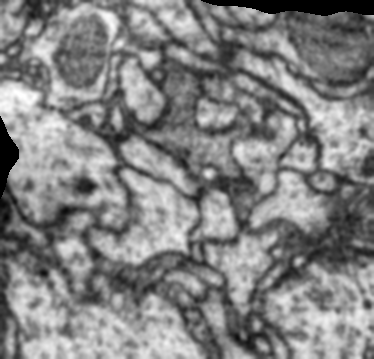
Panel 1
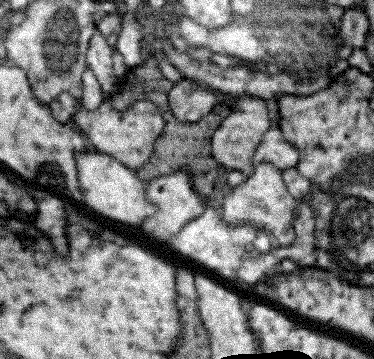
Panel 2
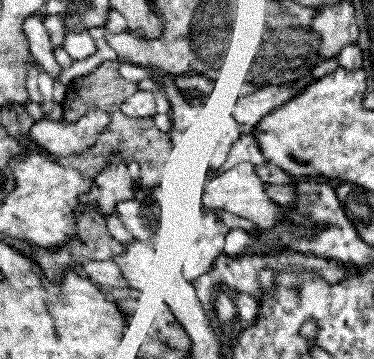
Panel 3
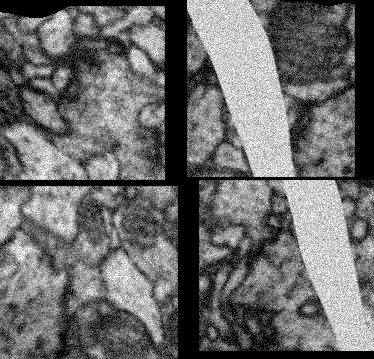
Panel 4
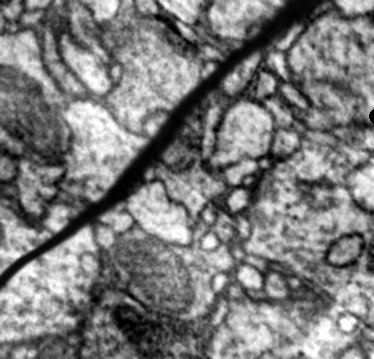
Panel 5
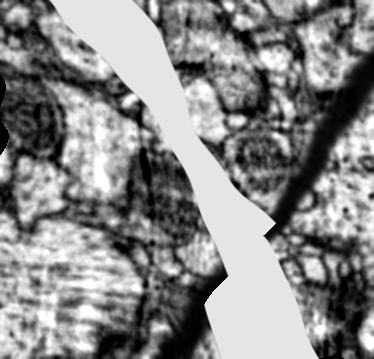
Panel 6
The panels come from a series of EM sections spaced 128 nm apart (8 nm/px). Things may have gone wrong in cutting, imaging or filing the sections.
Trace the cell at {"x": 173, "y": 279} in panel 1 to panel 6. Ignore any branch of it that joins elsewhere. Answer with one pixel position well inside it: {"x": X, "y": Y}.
{"x": 164, "y": 259}

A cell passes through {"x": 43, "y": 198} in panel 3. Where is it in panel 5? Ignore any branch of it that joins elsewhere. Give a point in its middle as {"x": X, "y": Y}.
{"x": 103, "y": 152}

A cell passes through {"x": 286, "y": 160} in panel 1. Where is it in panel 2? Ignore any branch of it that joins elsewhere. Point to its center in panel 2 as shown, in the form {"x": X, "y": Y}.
{"x": 273, "y": 149}

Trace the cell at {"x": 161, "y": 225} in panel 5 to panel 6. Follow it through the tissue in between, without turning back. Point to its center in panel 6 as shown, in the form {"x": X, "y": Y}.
{"x": 203, "y": 256}

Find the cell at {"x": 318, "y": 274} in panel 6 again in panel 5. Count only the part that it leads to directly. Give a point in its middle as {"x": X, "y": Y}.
{"x": 250, "y": 278}

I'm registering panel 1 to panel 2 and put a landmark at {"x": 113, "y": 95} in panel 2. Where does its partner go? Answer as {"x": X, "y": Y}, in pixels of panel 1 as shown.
{"x": 133, "y": 94}

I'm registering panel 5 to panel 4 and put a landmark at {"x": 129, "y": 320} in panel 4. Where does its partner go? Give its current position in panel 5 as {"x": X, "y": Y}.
{"x": 159, "y": 251}

